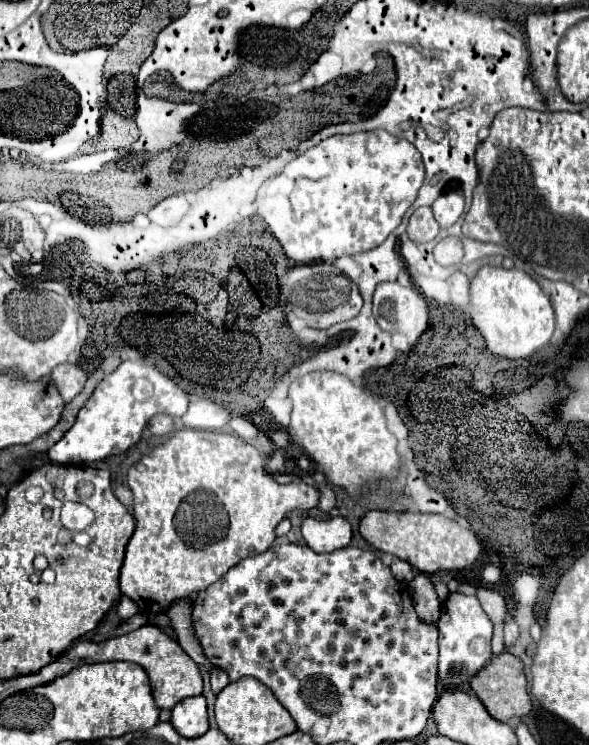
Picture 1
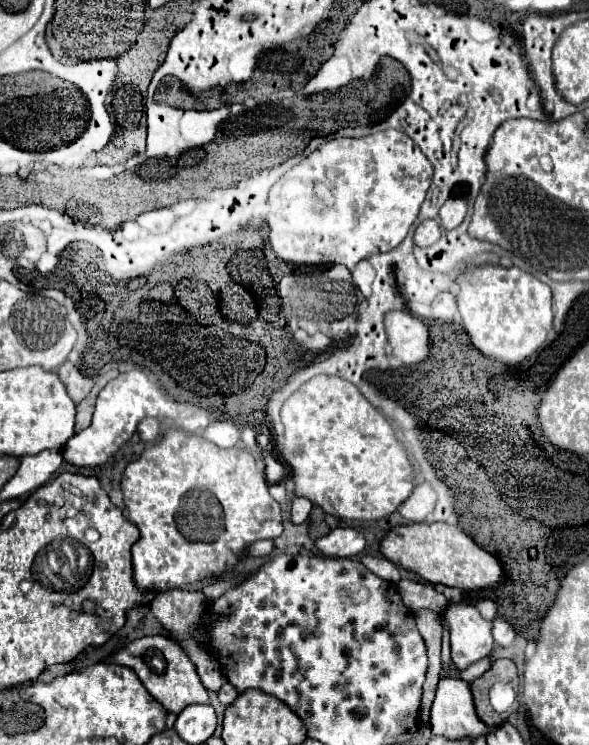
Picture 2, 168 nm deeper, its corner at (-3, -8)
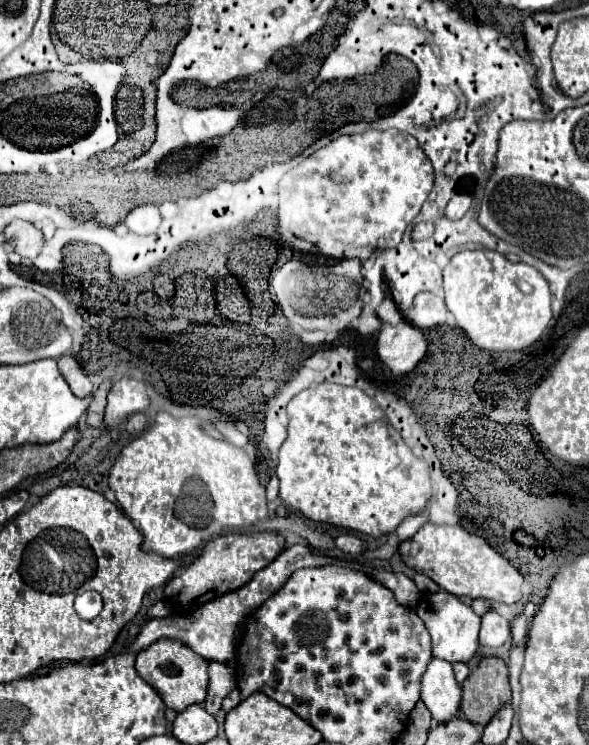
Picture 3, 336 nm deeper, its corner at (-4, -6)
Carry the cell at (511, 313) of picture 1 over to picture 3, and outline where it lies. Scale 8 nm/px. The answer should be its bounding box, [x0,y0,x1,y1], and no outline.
[443,250,551,352]

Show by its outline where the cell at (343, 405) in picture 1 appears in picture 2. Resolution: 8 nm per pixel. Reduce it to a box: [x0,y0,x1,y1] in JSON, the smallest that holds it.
[280,376,416,520]

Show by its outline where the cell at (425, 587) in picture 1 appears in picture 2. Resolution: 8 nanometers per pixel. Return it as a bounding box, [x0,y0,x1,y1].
[414,610,442,724]

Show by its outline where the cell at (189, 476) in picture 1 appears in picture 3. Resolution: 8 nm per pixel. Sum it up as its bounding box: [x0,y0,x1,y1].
[109,414,269,558]

